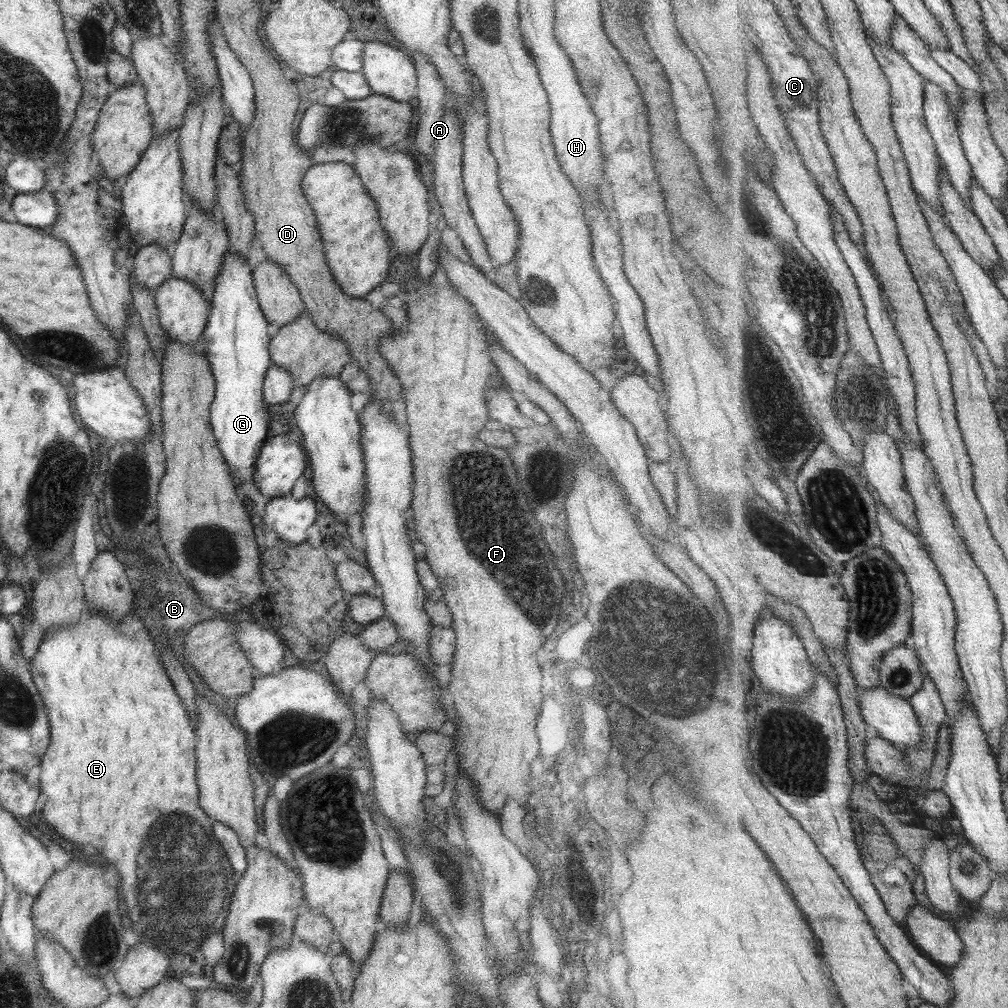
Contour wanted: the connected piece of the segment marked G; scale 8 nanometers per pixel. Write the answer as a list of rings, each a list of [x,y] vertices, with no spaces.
[[[238,254],[224,255],[219,272],[214,278],[214,287],[210,293],[209,310],[205,328],[201,333],[204,348],[202,354],[207,359],[214,380],[214,395],[209,406],[209,426],[215,438],[215,446],[227,463],[227,470],[231,478],[238,478],[239,485],[253,484],[253,463],[267,436],[269,416],[267,407],[262,401],[262,380],[265,371],[270,367],[268,344],[270,336],[267,334],[267,321],[262,315],[256,292],[251,278],[251,268],[247,260]]]

